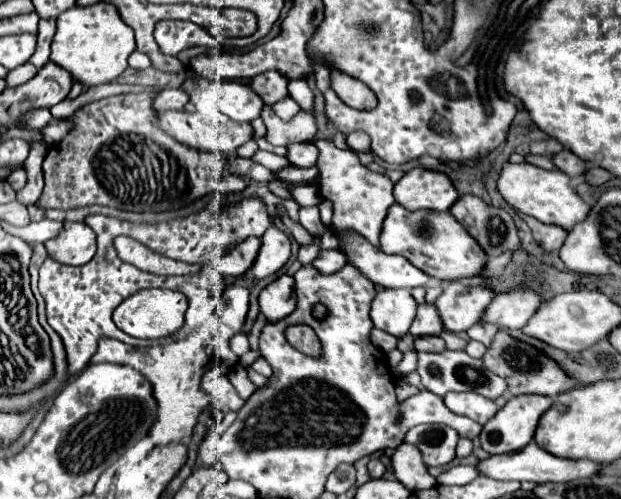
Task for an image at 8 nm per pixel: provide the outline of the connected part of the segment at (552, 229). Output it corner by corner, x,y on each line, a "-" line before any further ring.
524,216
526,224
530,226
532,230
532,236
534,240
546,250
546,252
554,252
554,250
560,250
560,246
564,244
564,238
566,238
566,232
560,230
558,226
552,226
552,224
542,224
534,218
528,218

